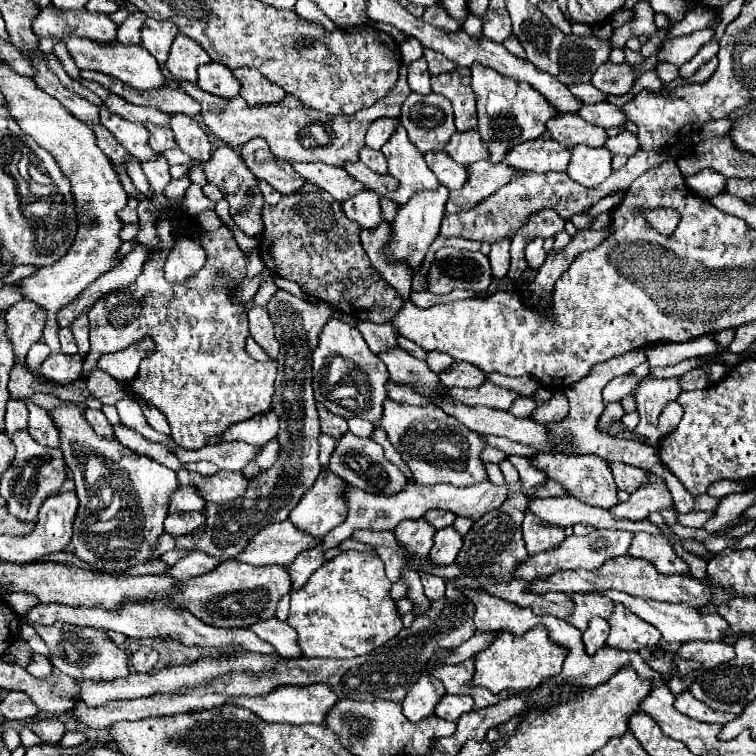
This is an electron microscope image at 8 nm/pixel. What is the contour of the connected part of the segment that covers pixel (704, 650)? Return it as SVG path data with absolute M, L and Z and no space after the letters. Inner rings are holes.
M693 641L693 643L685 643L681 645L677 651L677 675L673 675L667 681L667 687L671 689L673 695L683 693L683 677L691 673L691 669L695 671L709 671L717 665L721 665L727 659L735 657L735 651L731 645L723 643L723 641L713 641L713 643L705 643L705 641Z

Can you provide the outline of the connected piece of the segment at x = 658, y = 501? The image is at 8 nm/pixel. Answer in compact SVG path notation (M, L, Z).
M647 473L647 483L643 483L625 503L619 503L617 507L609 509L615 517L625 517L631 521L643 521L655 511L671 509L677 513L673 505L673 497L669 495L669 489L661 477L655 473Z

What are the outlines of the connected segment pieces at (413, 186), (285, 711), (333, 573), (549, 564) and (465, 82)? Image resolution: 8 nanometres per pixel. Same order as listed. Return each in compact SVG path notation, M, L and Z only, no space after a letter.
M403 125L397 127L397 131L391 135L389 143L385 143L381 151L389 164L388 170L399 181L399 187L389 193L387 199L397 203L399 207L405 205L417 191L439 187L437 177L433 177L433 171L425 165L423 155L409 141Z
M315 683L315 685L307 685L307 687L293 687L293 685L277 687L275 691L261 695L261 697L233 697L227 703L251 709L255 715L259 715L267 723L303 725L303 723L325 723L327 713L333 709L333 705L337 701L339 701L339 697L329 689L329 685Z
M343 551L339 557L321 565L301 589L291 593L287 623L297 629L303 655L351 659L385 645L403 629L401 615L389 591L391 581L377 555Z
M595 529L587 537L569 535L569 537L565 537L565 541L557 549L549 549L545 553L529 555L527 561L517 565L517 569L513 571L513 577L523 579L527 583L533 583L537 579L545 579L551 573L563 571L563 569L587 569L587 571L593 571L593 569L601 567L607 559L627 555L631 539L633 539L633 533L629 533L629 531L611 531L611 529Z
M457 67L449 73L431 77L431 89L453 103L457 131L469 131L477 127L475 95L471 91L471 71L467 67Z

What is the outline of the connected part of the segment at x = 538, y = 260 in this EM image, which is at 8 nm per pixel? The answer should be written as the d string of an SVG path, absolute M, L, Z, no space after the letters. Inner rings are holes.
M533 239L525 249L525 257L531 269L539 269L547 257L543 251L543 239Z

